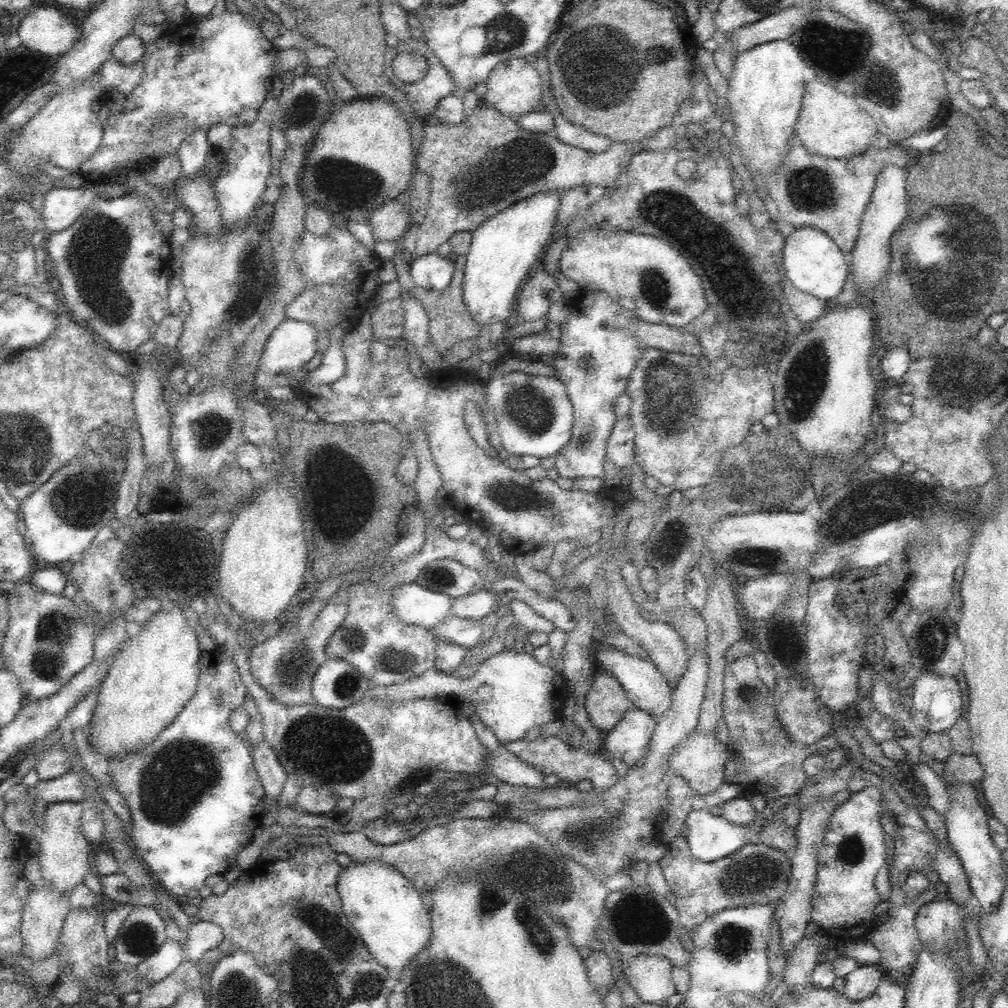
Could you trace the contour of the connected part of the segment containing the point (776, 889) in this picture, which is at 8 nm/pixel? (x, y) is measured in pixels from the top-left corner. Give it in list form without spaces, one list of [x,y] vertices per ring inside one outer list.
[[[676,836],[672,842],[665,844],[663,851],[663,857],[658,862],[664,871],[672,904],[678,911],[679,923],[684,925],[690,934],[704,919],[716,912],[751,905],[775,906],[782,898],[782,894],[786,892],[790,880],[791,854],[768,846],[760,840],[746,844],[734,854],[714,860],[714,862],[696,860],[689,851],[687,840],[681,836]]]

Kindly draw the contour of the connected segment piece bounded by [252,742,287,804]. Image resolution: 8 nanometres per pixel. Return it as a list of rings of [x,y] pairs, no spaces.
[[[262,742],[258,745],[252,752],[253,765],[263,784],[267,802],[270,804],[281,794],[287,772],[277,758],[276,752],[268,744]]]

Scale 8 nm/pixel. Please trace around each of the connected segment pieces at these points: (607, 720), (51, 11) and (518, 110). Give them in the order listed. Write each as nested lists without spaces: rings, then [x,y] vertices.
[[[607,672],[593,677],[588,688],[588,694],[585,694],[585,701],[583,704],[587,710],[590,722],[600,731],[612,730],[612,728],[624,718],[624,714],[628,712],[628,710],[635,708],[632,701],[627,697],[624,689],[622,689],[620,682]]]
[[[30,6],[18,24],[16,36],[26,48],[42,54],[64,54],[78,40],[81,31],[52,6]]]
[[[511,58],[499,62],[492,70],[487,80],[487,93],[482,103],[494,106],[508,116],[519,116],[542,108],[542,78],[532,66],[531,59]]]

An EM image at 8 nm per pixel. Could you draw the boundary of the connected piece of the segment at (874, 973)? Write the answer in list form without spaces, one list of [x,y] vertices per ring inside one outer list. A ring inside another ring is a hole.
[[[877,965],[859,966],[844,978],[843,994],[846,998],[859,1001],[872,996],[884,977]]]

